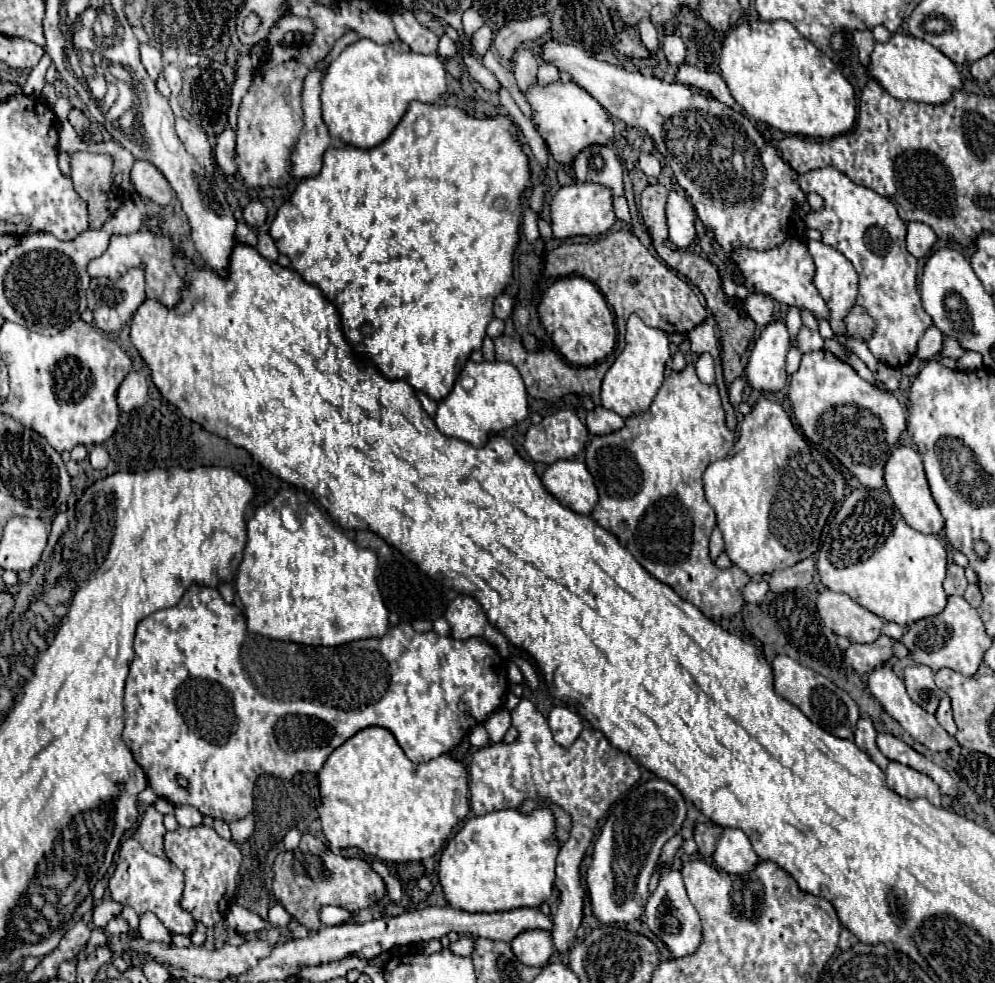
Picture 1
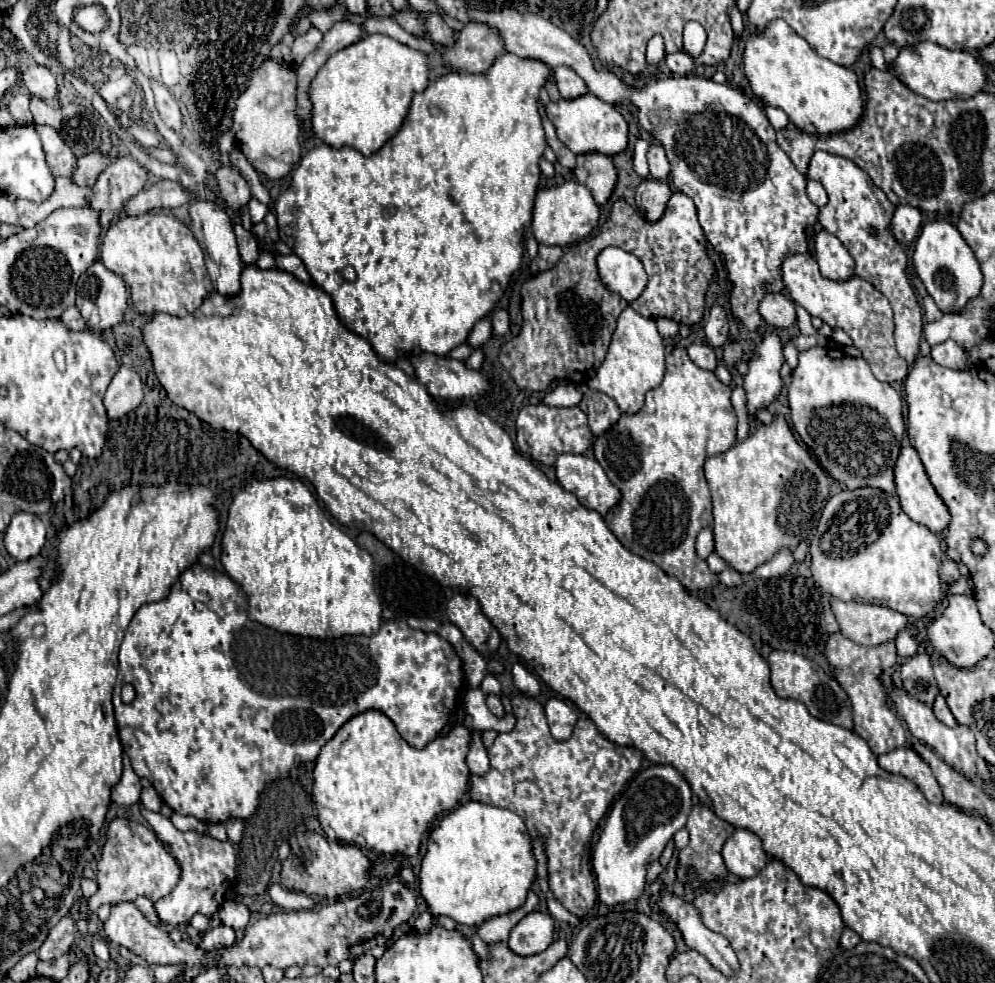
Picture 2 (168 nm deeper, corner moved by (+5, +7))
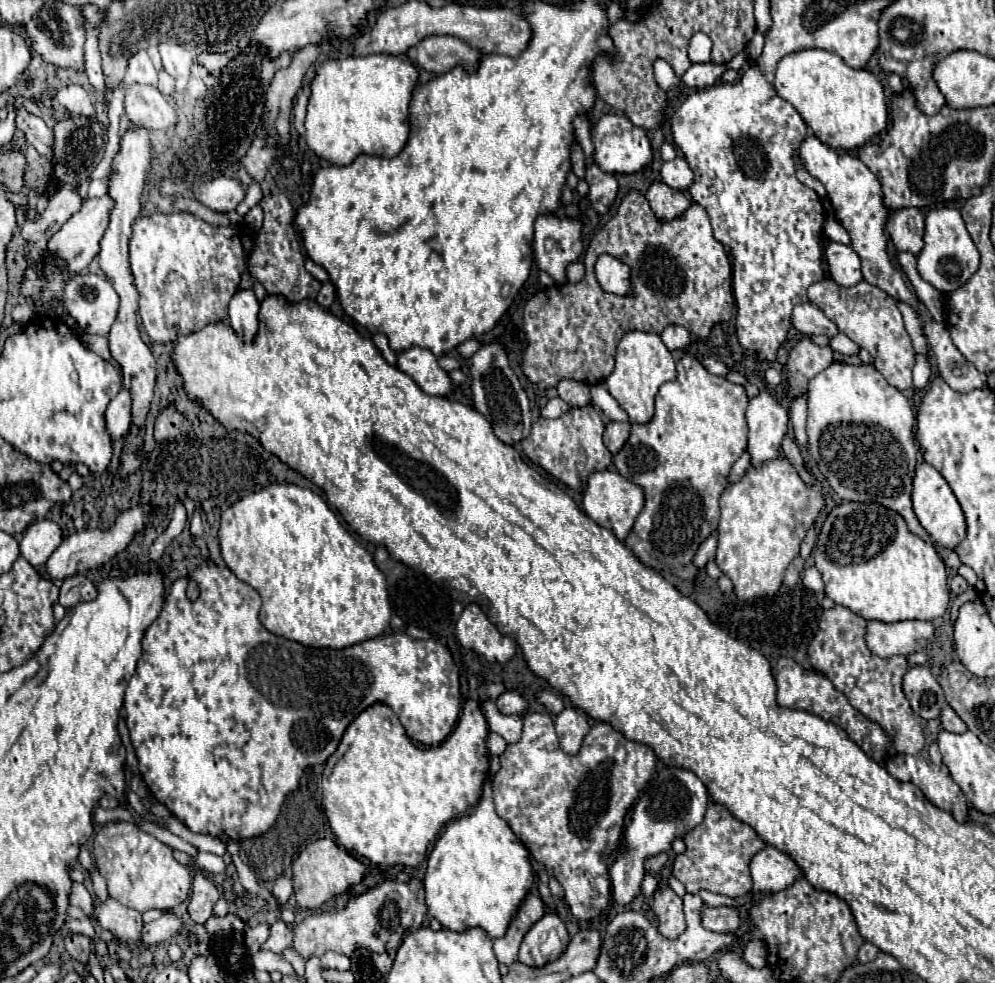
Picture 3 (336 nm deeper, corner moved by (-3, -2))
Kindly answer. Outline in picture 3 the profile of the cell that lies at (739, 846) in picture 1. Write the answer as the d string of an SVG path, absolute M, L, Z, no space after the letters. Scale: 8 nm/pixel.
M764 846L748 864L756 892L780 892L802 872L796 862L774 846Z

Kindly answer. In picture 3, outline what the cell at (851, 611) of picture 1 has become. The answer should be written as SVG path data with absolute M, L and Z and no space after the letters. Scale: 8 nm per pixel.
M902 620L902 622L866 622L866 646L872 654L880 658L890 658L894 654L908 656L928 644L934 634L932 622Z

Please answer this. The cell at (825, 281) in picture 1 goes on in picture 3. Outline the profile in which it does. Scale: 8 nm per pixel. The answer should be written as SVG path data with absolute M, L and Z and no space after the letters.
M830 242L826 248L826 262L830 276L840 286L854 286L862 280L860 258L850 246L840 242Z

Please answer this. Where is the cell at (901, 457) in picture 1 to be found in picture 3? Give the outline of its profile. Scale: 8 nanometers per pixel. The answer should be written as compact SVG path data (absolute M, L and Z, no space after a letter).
M922 462L916 466L916 476L914 476L914 488L912 488L912 504L914 504L914 514L920 520L922 528L928 532L928 536L934 540L934 544L944 546L954 550L958 542L966 536L966 522L964 514L960 510L960 504L942 478L938 470L934 470L930 464Z

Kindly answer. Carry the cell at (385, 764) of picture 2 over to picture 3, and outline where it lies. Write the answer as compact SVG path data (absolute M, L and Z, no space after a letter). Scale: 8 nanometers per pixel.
M476 700L464 704L462 716L454 732L434 748L418 748L406 736L398 716L384 704L374 704L364 710L344 732L338 750L328 758L322 774L324 812L330 828L346 850L384 866L420 866L426 858L426 848L446 822L476 806L482 794L482 782L488 774L488 724Z

